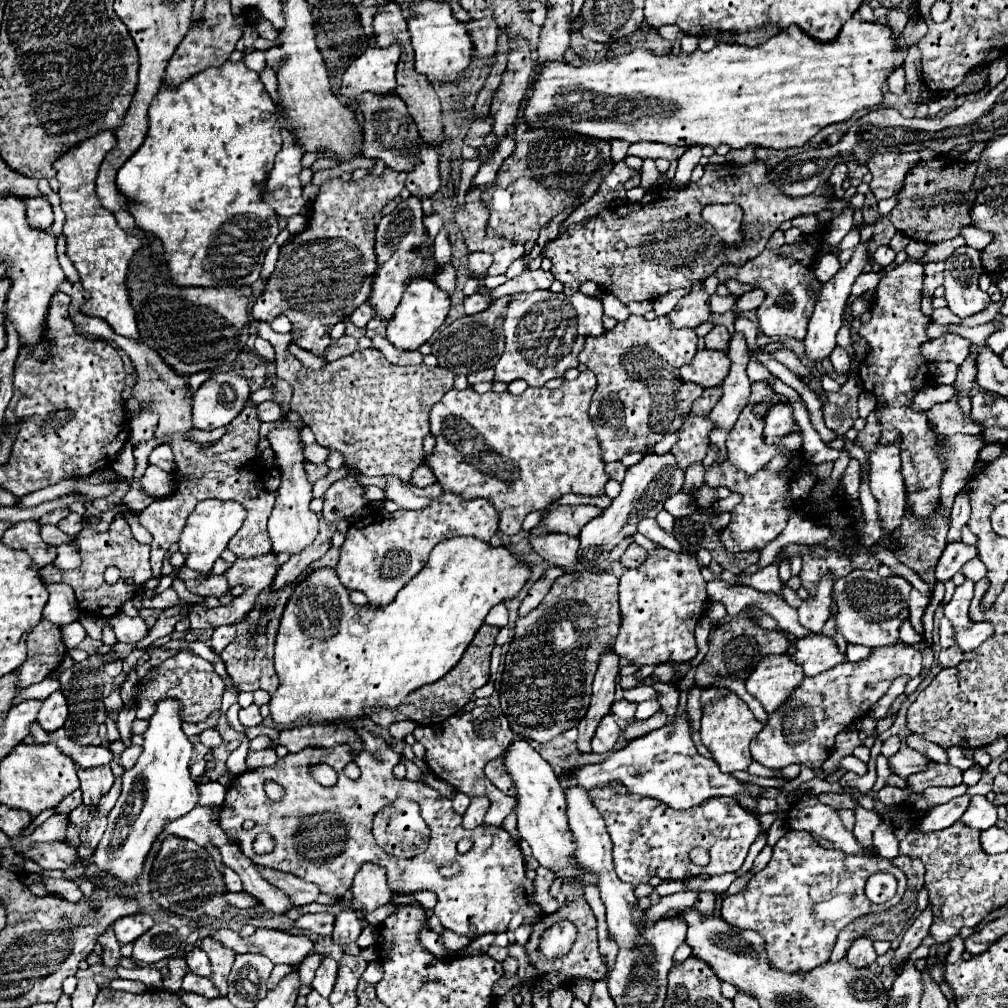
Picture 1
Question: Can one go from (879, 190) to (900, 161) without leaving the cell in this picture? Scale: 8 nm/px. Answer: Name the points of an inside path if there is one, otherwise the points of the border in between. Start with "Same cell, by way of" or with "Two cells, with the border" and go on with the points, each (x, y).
Same cell, by way of (887, 193)

